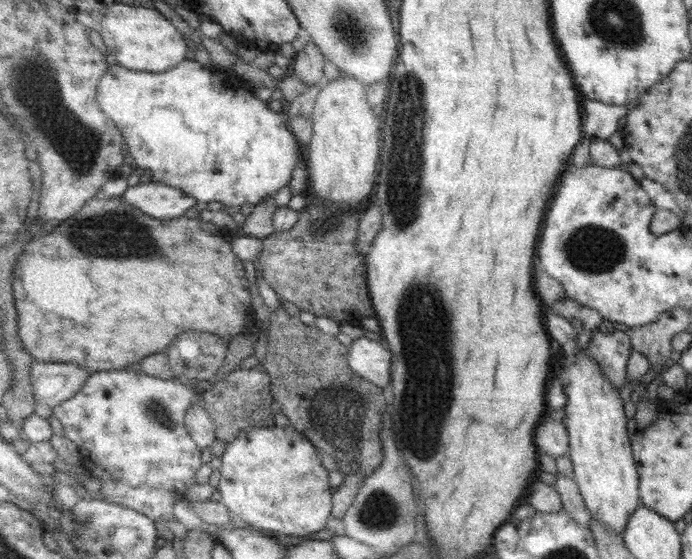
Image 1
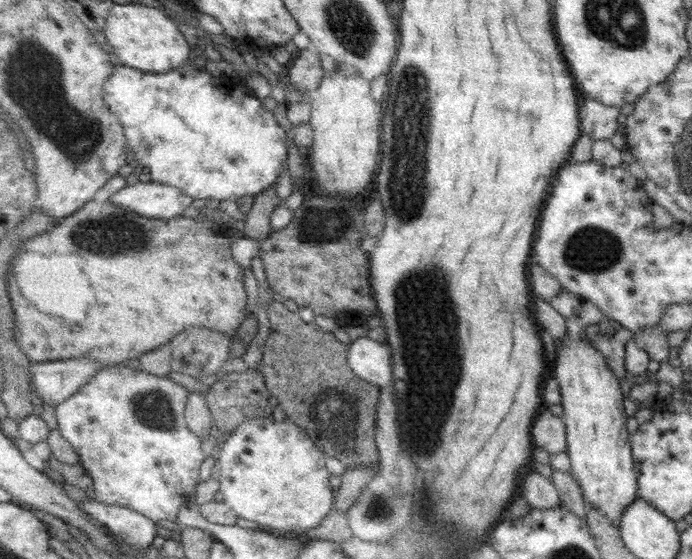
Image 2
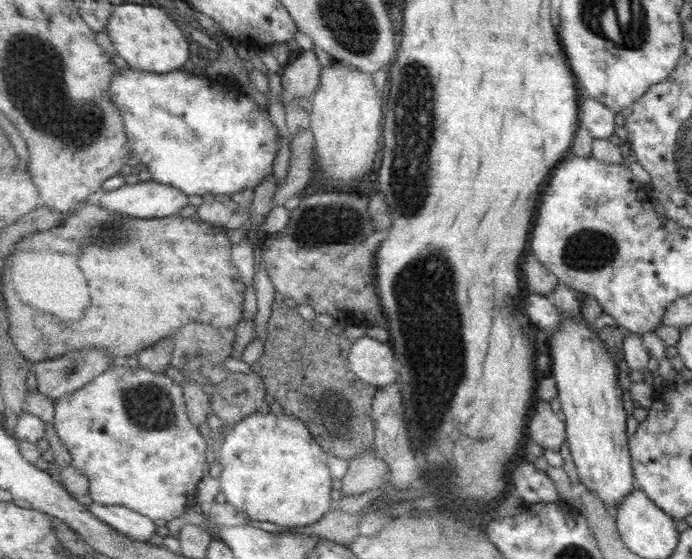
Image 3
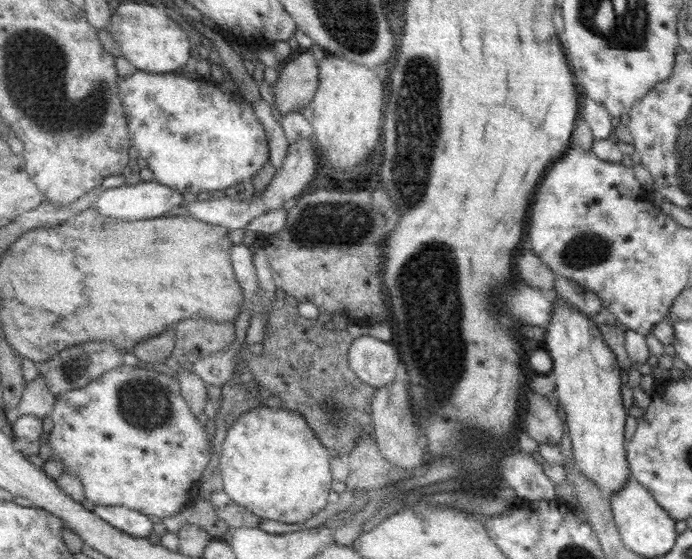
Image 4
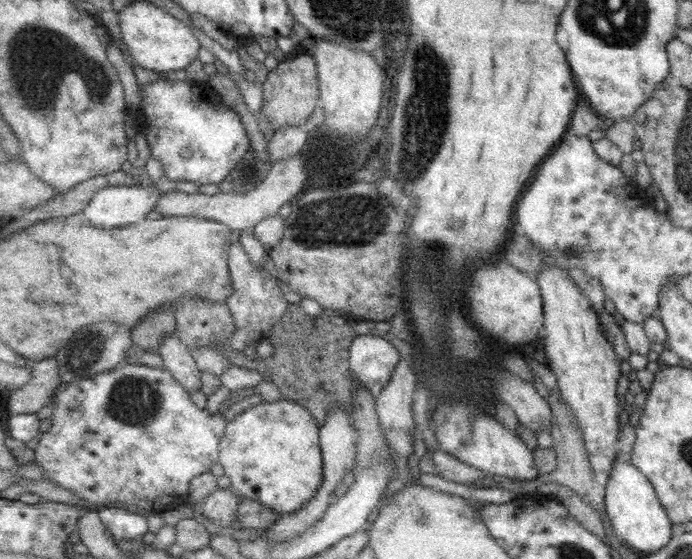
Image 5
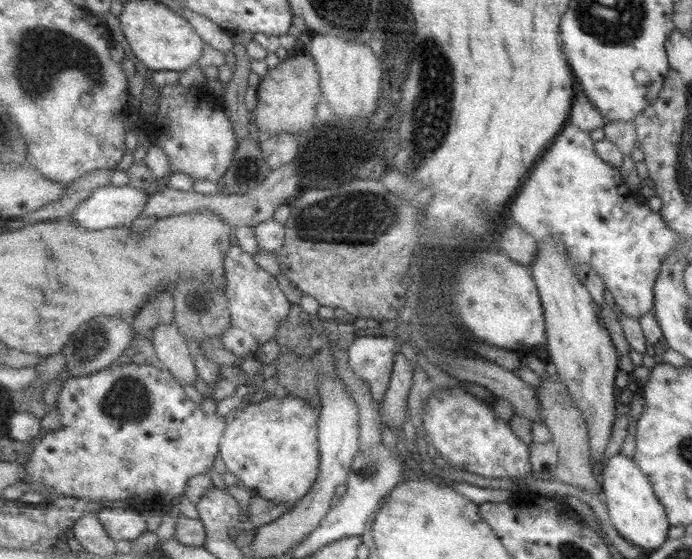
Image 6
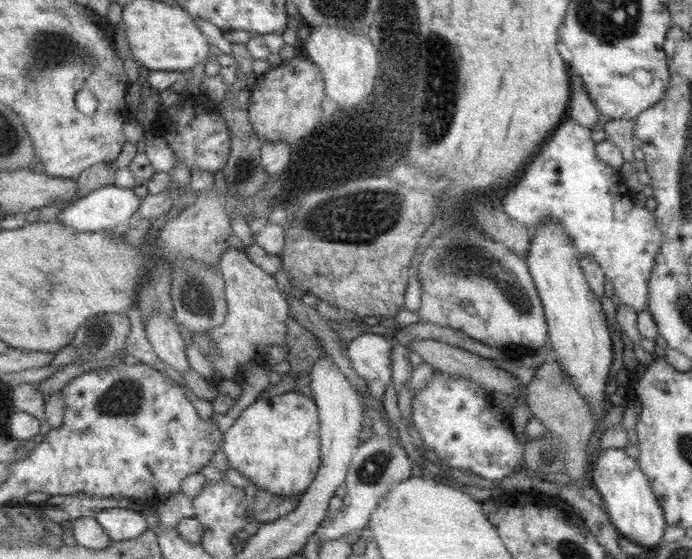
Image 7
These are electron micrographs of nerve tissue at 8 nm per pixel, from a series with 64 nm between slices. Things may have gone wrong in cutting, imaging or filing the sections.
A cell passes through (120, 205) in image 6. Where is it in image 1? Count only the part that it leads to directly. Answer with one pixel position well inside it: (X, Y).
(158, 200)

